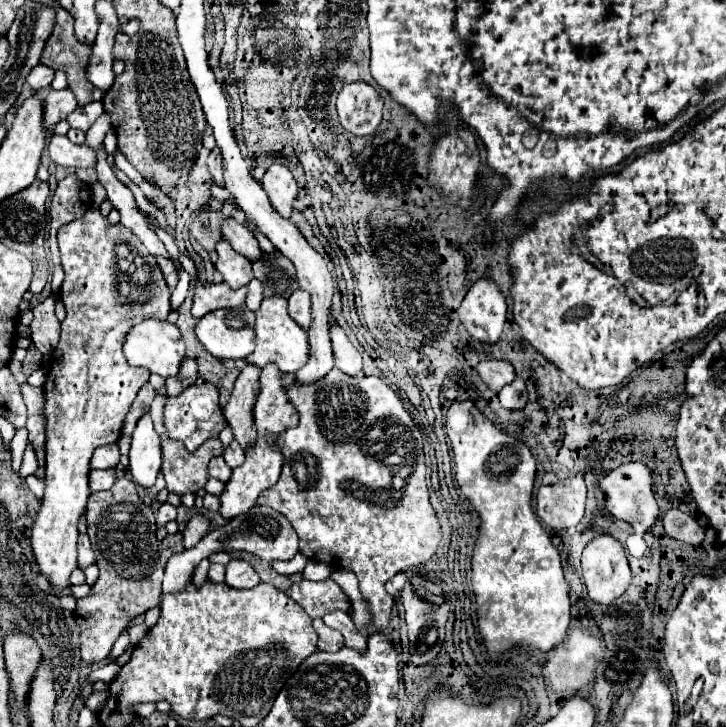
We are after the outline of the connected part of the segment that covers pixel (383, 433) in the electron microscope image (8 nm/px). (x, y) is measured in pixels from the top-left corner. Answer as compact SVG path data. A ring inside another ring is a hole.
M332 369L318 383L304 387L296 383L290 385L288 397L300 413L300 423L278 437L284 455L282 475L274 487L260 493L258 503L270 505L288 517L300 537L302 555L356 573L360 595L366 599L366 607L372 615L366 631L384 631L390 623L394 603L384 589L386 581L408 567L428 563L442 541L440 521L426 489L422 433L392 387L382 379L366 375L350 377Z

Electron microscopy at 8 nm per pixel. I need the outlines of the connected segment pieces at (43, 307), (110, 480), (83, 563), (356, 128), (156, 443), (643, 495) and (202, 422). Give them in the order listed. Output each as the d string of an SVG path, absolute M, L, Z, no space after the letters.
M50 295L32 309L32 341L42 355L50 355L60 337L60 321L54 315L54 303L56 299L54 295Z
M115 469L109 470L91 470L90 477L90 491L96 493L96 491L104 491L104 489L110 489L114 483L116 483Z
M80 535L78 537L78 565L80 565L80 569L86 569L86 567L90 567L94 563L96 563L96 559L94 559L90 541L88 541L86 535Z
M354 81L344 85L336 101L342 127L360 137L370 135L380 125L382 105L384 99L372 85L364 81Z
M142 415L134 435L132 435L132 447L130 447L130 473L132 481L142 487L152 487L156 481L156 475L160 471L162 463L162 451L160 451L160 437L152 427L150 415Z
M630 461L626 465L616 467L600 481L600 489L606 495L606 511L616 519L628 521L636 529L636 533L640 535L648 533L650 527L658 521L660 511L658 511L658 505L652 493L652 475L644 463Z
M212 383L192 385L184 389L180 395L168 397L168 403L164 407L164 427L168 429L168 437L184 441L188 451L194 451L200 443L204 443L210 437L218 437L218 433L226 427L226 419L218 403L216 387L212 387Z

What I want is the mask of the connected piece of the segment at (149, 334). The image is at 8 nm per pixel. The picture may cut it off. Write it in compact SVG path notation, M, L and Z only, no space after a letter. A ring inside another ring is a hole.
M146 319L128 331L126 343L124 343L124 355L132 367L146 367L146 369L150 369L150 373L162 375L166 379L172 375L176 377L176 373L180 371L180 365L186 357L186 345L182 341L182 335L176 325L172 325L168 321Z

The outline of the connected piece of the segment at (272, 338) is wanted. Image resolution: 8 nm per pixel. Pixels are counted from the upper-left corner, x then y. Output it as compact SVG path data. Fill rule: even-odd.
M268 297L256 311L256 351L248 355L246 361L258 367L264 367L266 363L276 363L278 369L284 373L296 373L304 365L304 361L308 361L308 331L292 321L292 317L288 315L288 301L284 297Z

